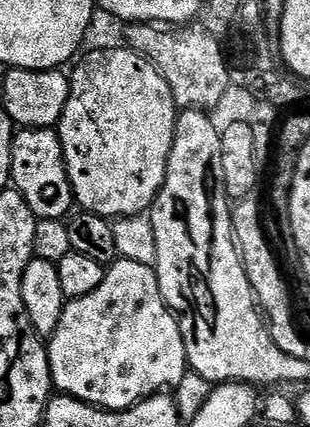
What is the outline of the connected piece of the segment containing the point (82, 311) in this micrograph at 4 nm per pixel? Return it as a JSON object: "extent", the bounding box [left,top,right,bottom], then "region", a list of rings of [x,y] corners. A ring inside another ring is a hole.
{"extent":[47,258,189,411],"region":[[[116,258],[107,267],[105,281],[101,281],[101,285],[97,285],[97,289],[93,289],[93,293],[85,293],[85,297],[70,300],[64,306],[61,313],[61,321],[57,321],[57,329],[49,336],[47,356],[49,357],[49,365],[51,366],[51,381],[56,392],[71,395],[74,399],[79,399],[83,403],[92,403],[95,407],[102,407],[105,411],[124,411],[132,407],[135,403],[139,403],[143,399],[148,399],[150,395],[157,395],[166,392],[168,389],[174,389],[177,385],[181,385],[181,377],[185,377],[185,373],[189,370],[187,366],[187,354],[185,353],[185,341],[181,337],[179,320],[175,312],[163,300],[161,285],[159,284],[159,278],[154,267],[137,265],[137,261],[120,258]]]}

